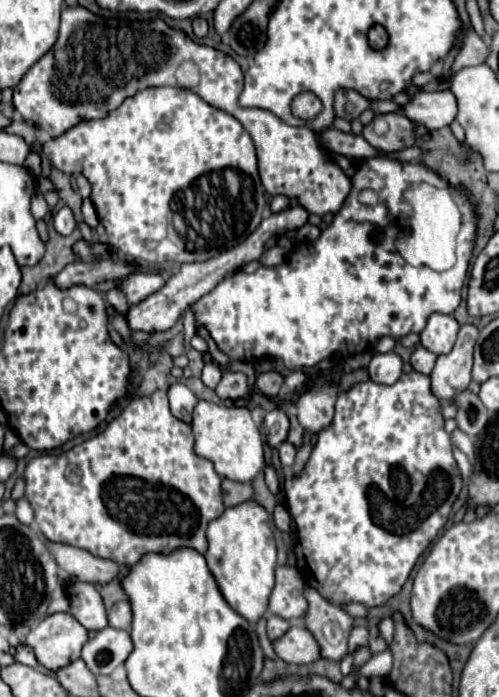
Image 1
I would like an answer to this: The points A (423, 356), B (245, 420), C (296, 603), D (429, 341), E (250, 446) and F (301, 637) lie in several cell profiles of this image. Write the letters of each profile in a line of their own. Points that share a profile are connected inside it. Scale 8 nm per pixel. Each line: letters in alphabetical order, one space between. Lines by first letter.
A
B E
C
D
F

